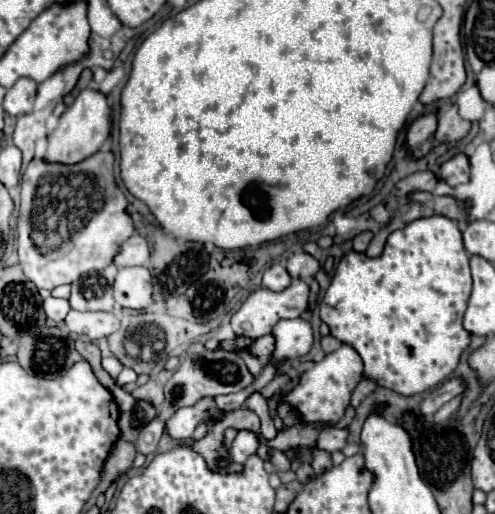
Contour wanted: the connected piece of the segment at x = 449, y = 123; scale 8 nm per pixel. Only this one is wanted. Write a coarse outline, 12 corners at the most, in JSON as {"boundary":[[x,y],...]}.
{"boundary":[[456,106],[438,118],[434,138],[458,142],[470,132],[470,122],[462,120]]}

